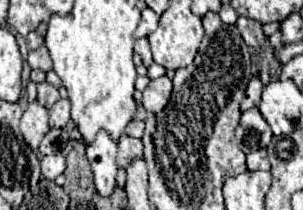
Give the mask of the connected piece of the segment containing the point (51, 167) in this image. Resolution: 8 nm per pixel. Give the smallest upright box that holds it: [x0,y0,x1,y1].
[40,155,66,181]

